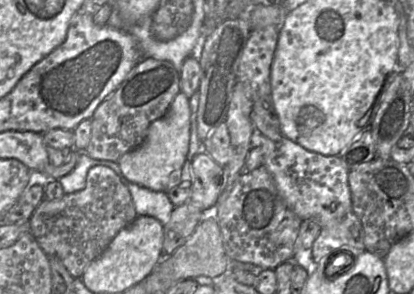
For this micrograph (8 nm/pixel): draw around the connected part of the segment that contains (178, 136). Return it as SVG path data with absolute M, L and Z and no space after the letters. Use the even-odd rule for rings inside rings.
M179 92L166 114L150 125L142 144L118 160L120 169L130 182L153 191L164 192L178 184L189 151L190 115L189 99L184 93Z

